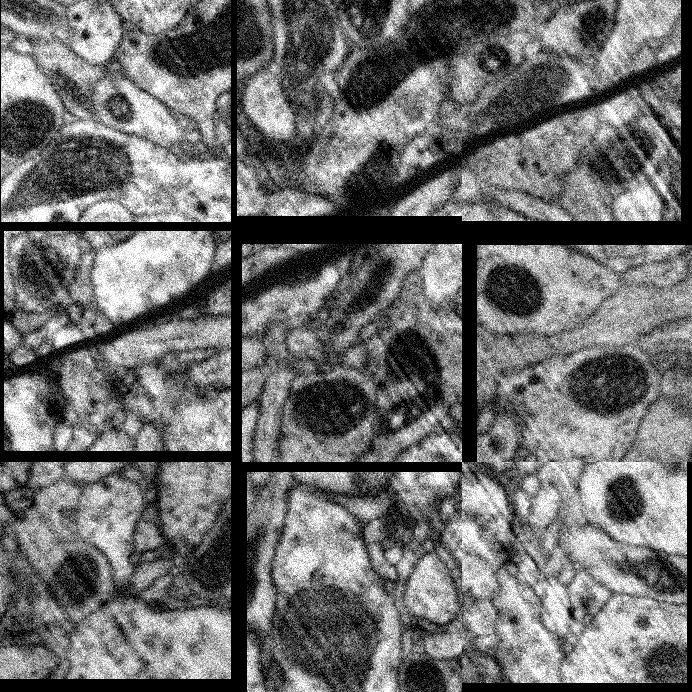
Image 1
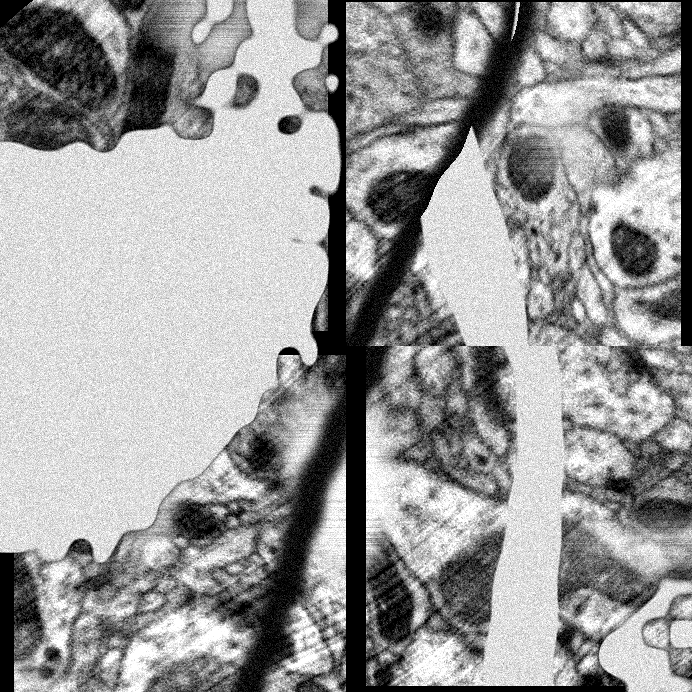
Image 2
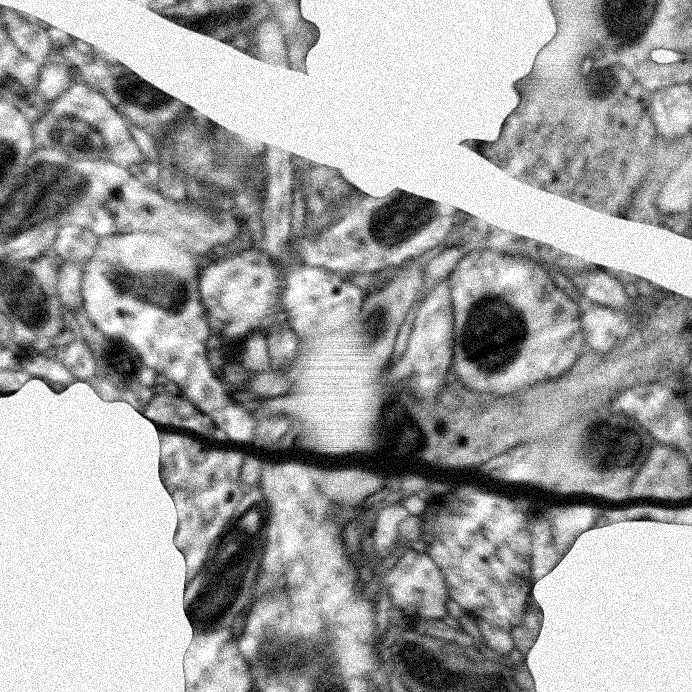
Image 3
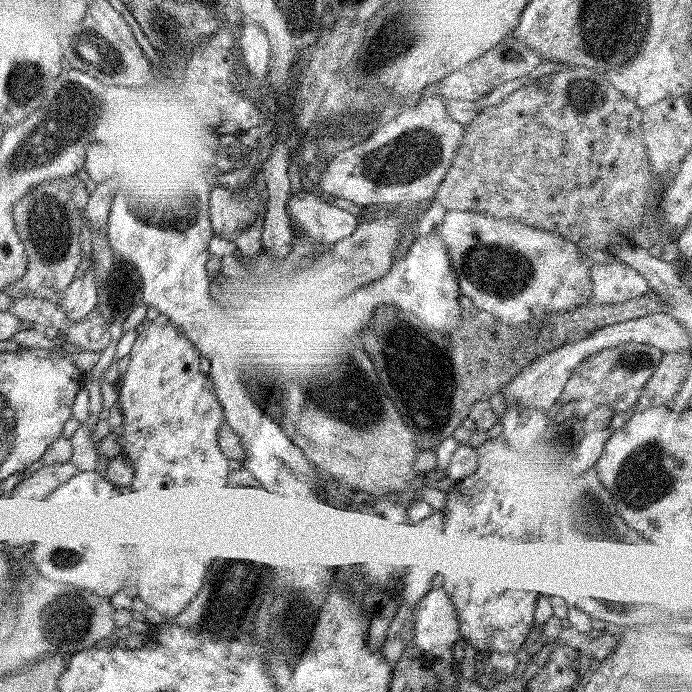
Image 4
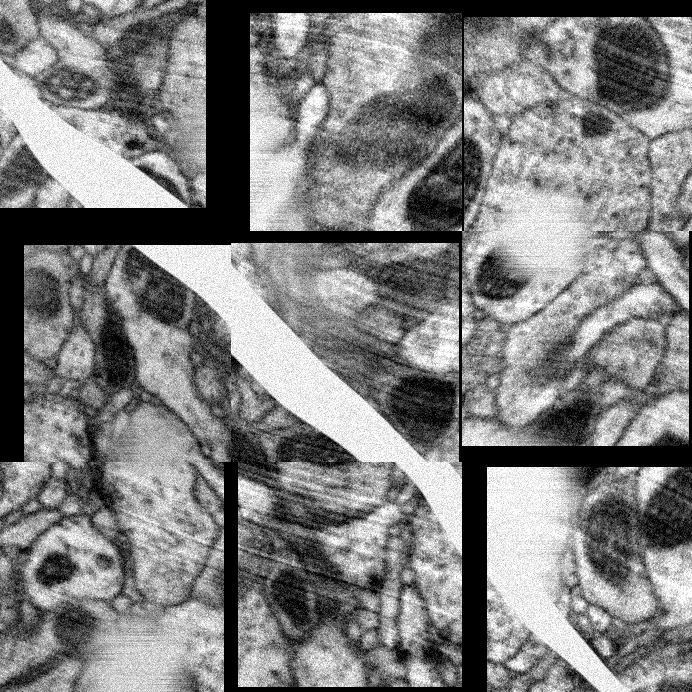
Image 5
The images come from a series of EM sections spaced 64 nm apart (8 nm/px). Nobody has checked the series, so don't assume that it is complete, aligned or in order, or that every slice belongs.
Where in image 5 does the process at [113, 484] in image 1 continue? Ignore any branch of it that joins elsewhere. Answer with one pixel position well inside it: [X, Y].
[75, 560]

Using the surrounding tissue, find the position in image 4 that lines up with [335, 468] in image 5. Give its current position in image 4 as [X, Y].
[361, 436]

